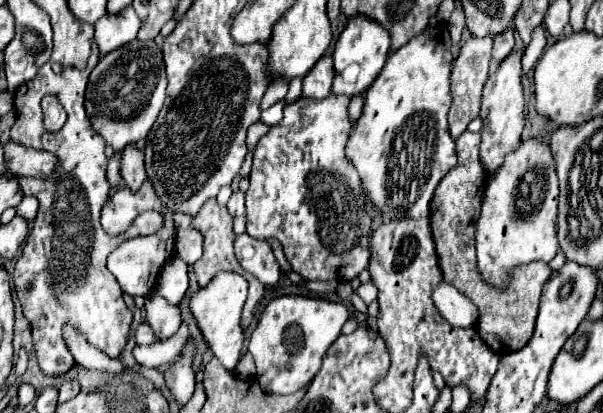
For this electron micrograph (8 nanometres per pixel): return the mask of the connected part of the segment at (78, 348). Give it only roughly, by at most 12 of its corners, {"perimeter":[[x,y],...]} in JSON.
{"perimeter":[[70,327],[64,339],[76,363],[122,375],[122,361],[106,357]]}

